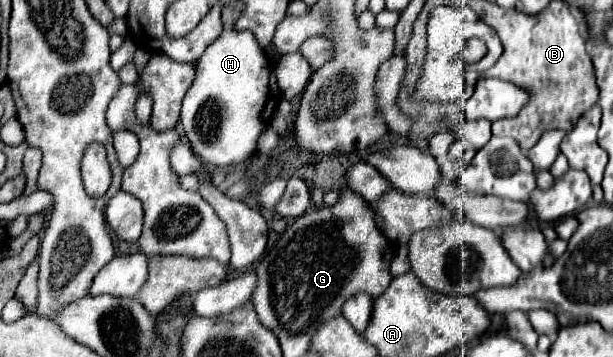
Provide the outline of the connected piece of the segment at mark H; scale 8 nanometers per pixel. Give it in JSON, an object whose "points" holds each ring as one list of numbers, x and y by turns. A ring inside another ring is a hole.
{"points":[[224,28,196,62,194,84,182,100,180,120,194,154,212,166,244,162,256,150,256,140,270,122,270,116,262,116,270,96,278,98,280,92,272,64,254,35,250,31]]}

